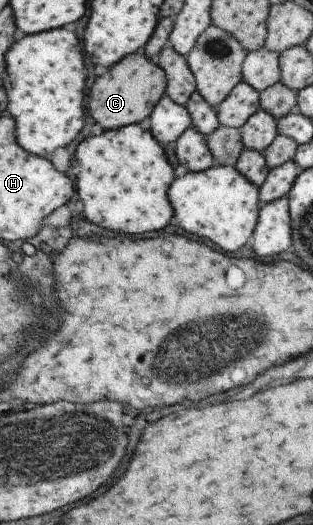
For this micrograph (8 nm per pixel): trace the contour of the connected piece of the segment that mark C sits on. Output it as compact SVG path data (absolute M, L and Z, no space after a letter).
M142 51L125 55L108 69L108 72L98 76L90 87L87 98L86 114L89 114L104 130L121 128L128 124L138 124L144 117L148 117L152 108L165 93L165 73L154 61L150 61Z

